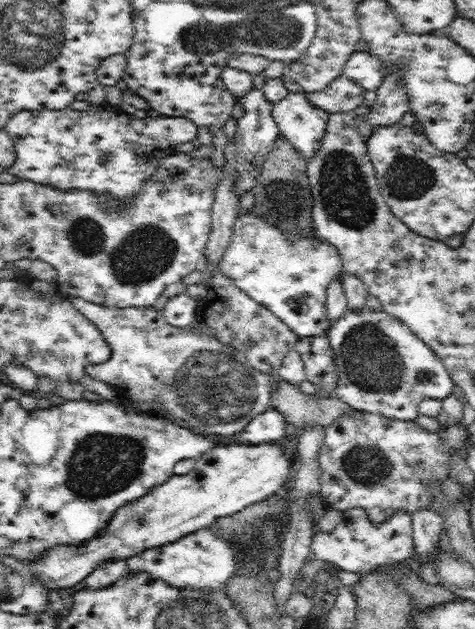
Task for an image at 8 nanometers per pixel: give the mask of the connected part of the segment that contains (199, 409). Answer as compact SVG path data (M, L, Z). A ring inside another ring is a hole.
M71 297L71 300L76 310L98 326L100 334L112 350L107 362L90 363L86 367L86 373L94 379L104 381L120 395L136 401L162 403L167 417L210 437L232 437L242 431L256 415L271 408L272 387L280 377L263 374L252 368L248 358L244 357L244 352L221 343L218 337L174 327L164 317L163 310L156 310L153 306L112 308L80 297Z

